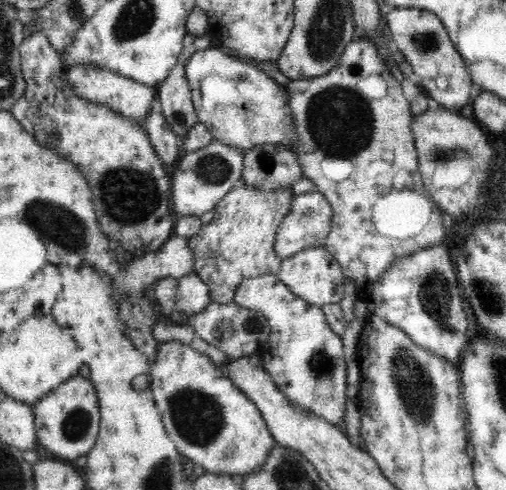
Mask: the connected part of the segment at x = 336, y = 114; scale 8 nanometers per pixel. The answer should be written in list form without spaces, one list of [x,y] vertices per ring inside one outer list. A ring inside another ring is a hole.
[[[365,35],[362,37],[356,36],[355,40],[347,45],[337,67],[333,68],[329,74],[323,74],[305,80],[293,80],[285,85],[285,91],[287,91],[287,99],[289,99],[289,107],[291,107],[291,113],[293,113],[298,135],[297,139],[291,143],[292,150],[297,155],[299,163],[301,163],[302,174],[314,182],[315,190],[324,194],[332,206],[332,227],[324,243],[325,249],[335,257],[335,260],[337,260],[337,263],[343,270],[343,274],[353,280],[357,290],[371,292],[371,288],[373,288],[375,282],[393,266],[397,258],[411,256],[417,250],[437,246],[437,244],[443,242],[446,234],[441,209],[437,207],[437,203],[427,193],[422,176],[420,175],[413,129],[411,129],[413,114],[410,109],[410,102],[405,99],[403,91],[401,91],[399,79],[393,76],[385,60],[379,55],[375,43],[369,37],[365,37]]]

